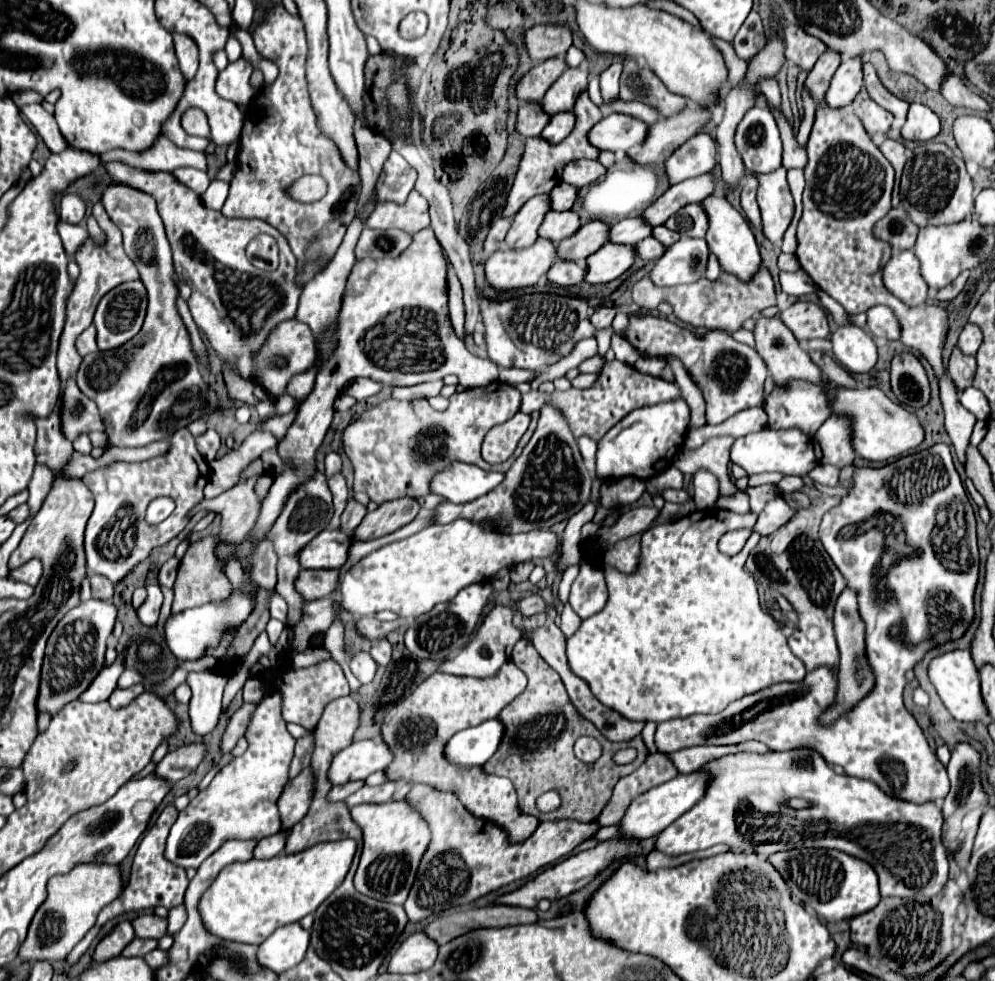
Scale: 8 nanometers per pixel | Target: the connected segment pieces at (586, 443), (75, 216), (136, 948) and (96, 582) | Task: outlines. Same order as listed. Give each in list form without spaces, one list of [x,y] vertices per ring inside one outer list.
[[[583,435],[583,437],[579,437],[579,450],[585,461],[587,461],[587,465],[589,467],[593,467],[593,463],[595,463],[595,441],[591,439],[591,437],[587,437],[587,435]]]
[[[63,195],[61,199],[61,221],[65,223],[81,223],[85,217],[85,203],[79,195]]]
[[[133,939],[125,949],[123,949],[123,957],[143,957],[149,951],[153,951],[157,947],[155,939]]]
[[[91,575],[89,581],[91,581],[91,591],[93,591],[95,599],[107,601],[107,599],[113,597],[113,585],[111,585],[111,581],[107,581],[107,577],[103,577],[103,575]]]

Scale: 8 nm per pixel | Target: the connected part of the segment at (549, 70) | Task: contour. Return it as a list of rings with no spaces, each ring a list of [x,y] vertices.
[[[563,57],[547,59],[539,65],[535,65],[531,71],[527,71],[521,81],[515,85],[515,97],[519,101],[529,101],[529,103],[539,103],[547,89],[553,85],[553,81],[563,73],[567,67]]]

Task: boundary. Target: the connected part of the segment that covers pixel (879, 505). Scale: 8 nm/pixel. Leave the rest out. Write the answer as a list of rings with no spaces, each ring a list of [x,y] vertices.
[[[937,443],[927,451],[901,457],[881,469],[859,467],[855,489],[851,489],[837,507],[825,513],[819,539],[833,563],[839,565],[847,585],[857,591],[859,613],[867,625],[867,661],[875,673],[875,689],[861,699],[851,713],[825,729],[819,725],[819,717],[835,699],[837,677],[827,667],[815,669],[809,671],[801,683],[769,685],[767,689],[729,703],[729,707],[717,715],[689,715],[663,721],[657,725],[655,745],[661,753],[673,753],[695,745],[737,745],[743,741],[761,741],[775,751],[811,747],[819,751],[825,761],[841,765],[847,775],[873,781],[889,797],[915,801],[917,805],[921,805],[921,801],[943,799],[949,793],[947,769],[937,759],[915,717],[905,709],[903,691],[907,685],[906,672],[935,647],[961,639],[975,617],[973,597],[979,581],[977,521],[949,447]]]

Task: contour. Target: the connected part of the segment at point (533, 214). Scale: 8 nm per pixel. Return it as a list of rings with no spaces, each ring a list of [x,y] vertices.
[[[549,195],[531,197],[521,211],[515,215],[511,223],[511,231],[507,231],[505,245],[507,249],[525,249],[537,241],[537,229],[549,211]]]

